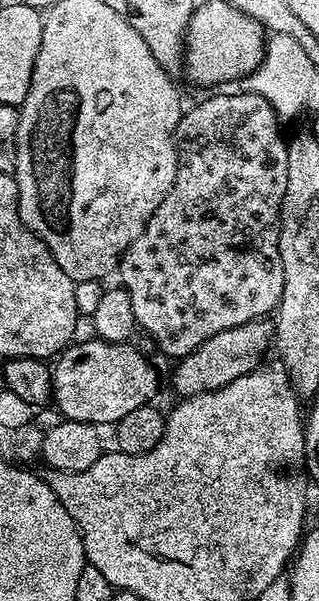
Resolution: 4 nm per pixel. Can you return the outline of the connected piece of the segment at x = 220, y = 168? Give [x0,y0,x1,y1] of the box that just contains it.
[117,92,287,360]

